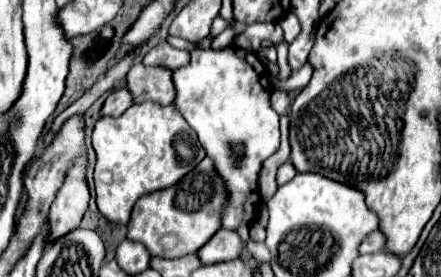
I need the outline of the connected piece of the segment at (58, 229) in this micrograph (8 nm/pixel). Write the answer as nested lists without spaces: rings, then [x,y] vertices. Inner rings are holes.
[[[86,156],[78,158],[76,166],[70,168],[66,182],[62,184],[60,192],[56,194],[56,200],[52,202],[48,216],[46,246],[54,244],[58,238],[80,228],[80,220],[88,208],[90,198],[84,174],[86,174]]]

